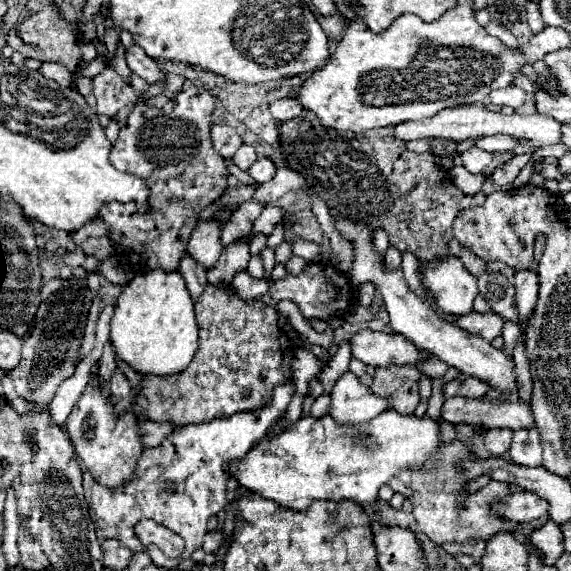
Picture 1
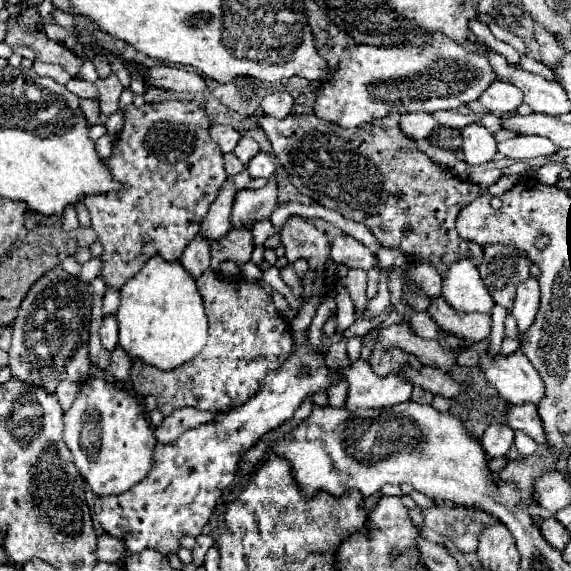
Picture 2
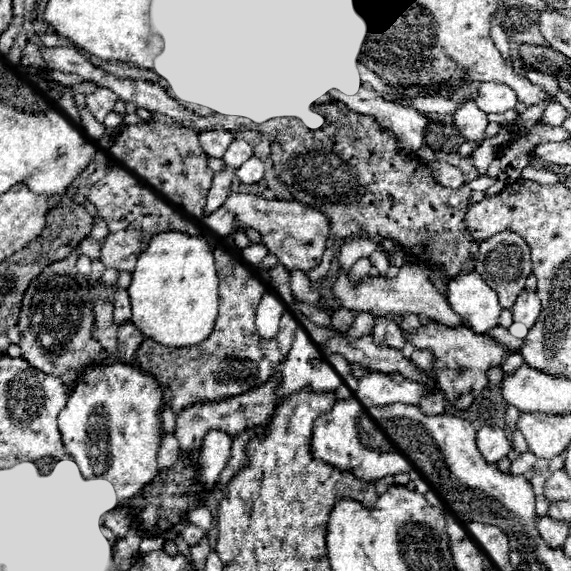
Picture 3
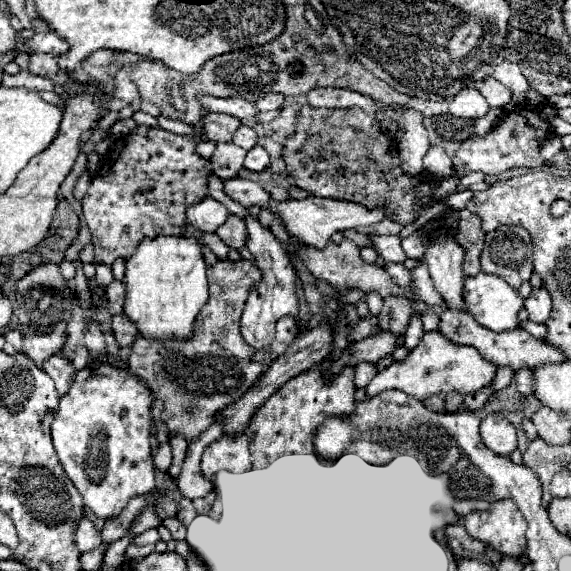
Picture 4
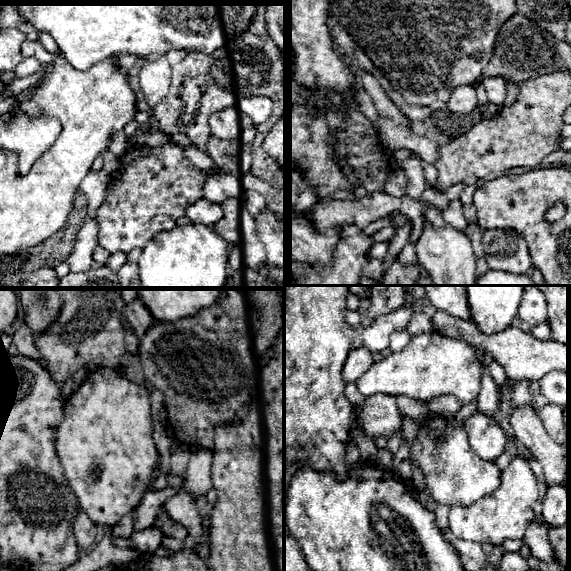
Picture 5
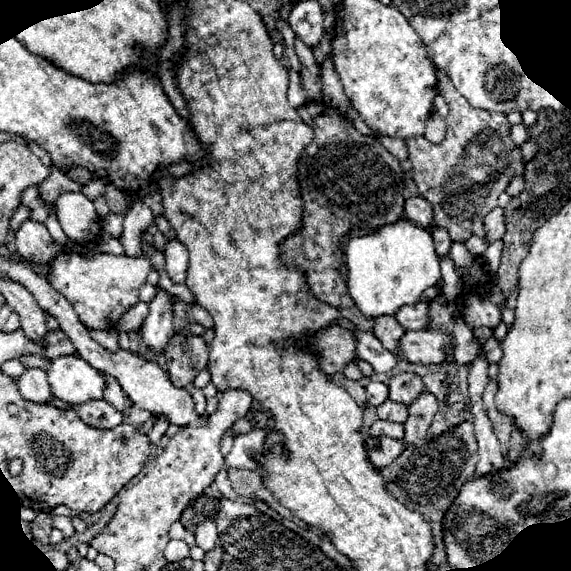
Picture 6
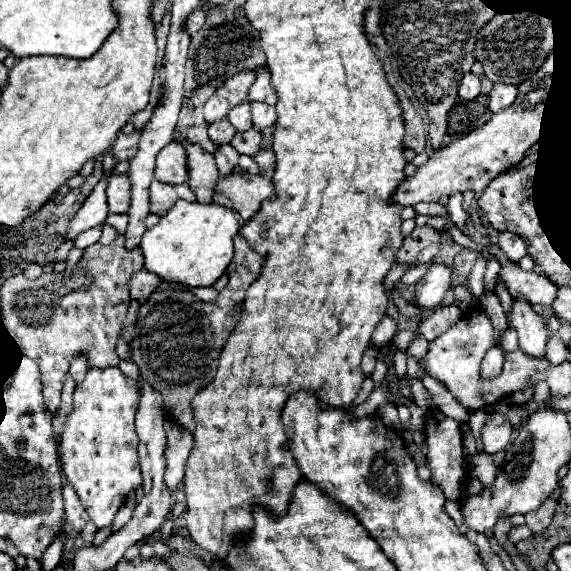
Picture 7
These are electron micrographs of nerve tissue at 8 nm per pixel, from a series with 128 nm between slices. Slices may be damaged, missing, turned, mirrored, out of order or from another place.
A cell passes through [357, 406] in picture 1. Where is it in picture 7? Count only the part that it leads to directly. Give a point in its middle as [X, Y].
[455, 359]

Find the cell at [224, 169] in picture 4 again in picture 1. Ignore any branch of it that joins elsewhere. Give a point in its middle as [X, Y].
[204, 246]

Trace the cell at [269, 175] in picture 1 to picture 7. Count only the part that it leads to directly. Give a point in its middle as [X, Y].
[249, 143]

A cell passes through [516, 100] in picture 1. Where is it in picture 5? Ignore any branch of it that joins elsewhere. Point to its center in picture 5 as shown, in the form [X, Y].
[496, 92]

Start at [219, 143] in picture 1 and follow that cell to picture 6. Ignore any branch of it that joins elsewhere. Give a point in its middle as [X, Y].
[421, 410]

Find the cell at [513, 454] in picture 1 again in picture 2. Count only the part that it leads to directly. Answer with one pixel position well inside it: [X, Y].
[523, 443]

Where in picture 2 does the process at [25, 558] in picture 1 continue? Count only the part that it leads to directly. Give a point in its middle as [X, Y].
[39, 570]

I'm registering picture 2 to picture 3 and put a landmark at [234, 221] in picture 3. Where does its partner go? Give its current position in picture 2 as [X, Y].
[245, 210]

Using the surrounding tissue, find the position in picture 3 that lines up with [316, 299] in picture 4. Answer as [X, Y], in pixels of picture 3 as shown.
[309, 306]

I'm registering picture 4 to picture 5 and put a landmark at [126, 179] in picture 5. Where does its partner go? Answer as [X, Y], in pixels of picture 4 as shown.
[119, 175]

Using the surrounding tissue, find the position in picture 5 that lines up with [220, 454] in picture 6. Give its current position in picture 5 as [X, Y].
[415, 160]

